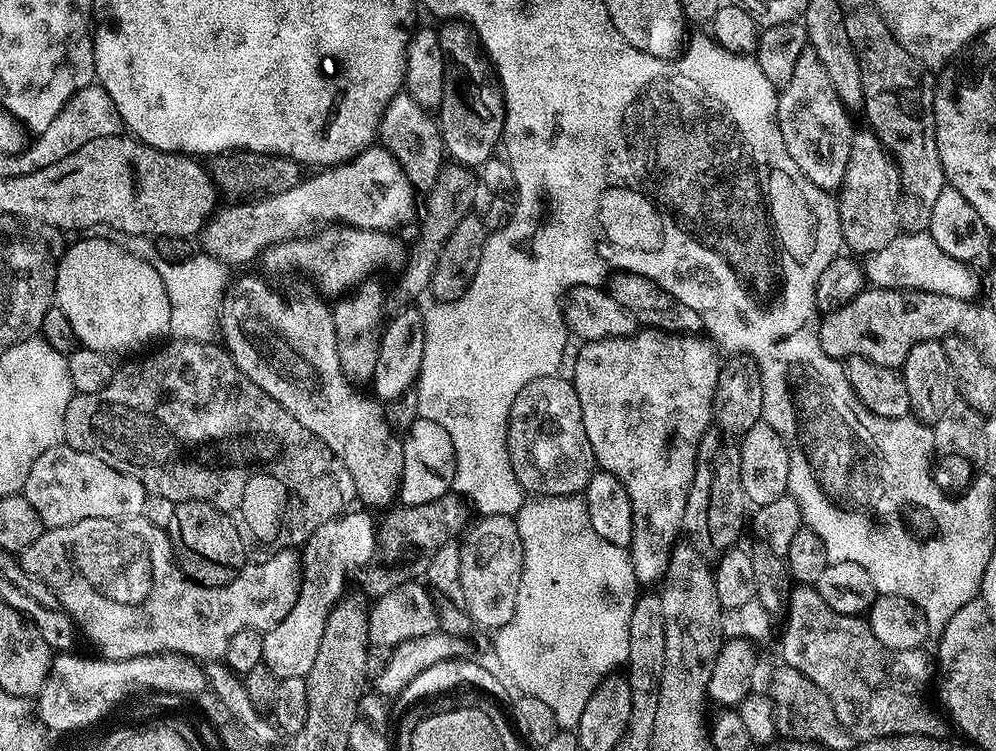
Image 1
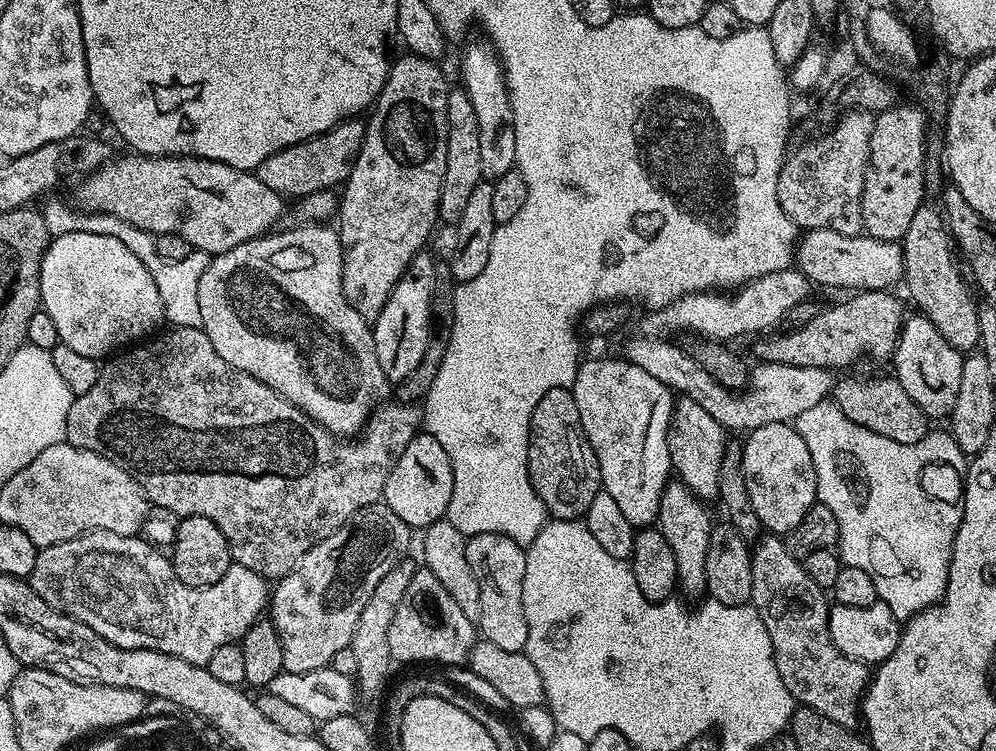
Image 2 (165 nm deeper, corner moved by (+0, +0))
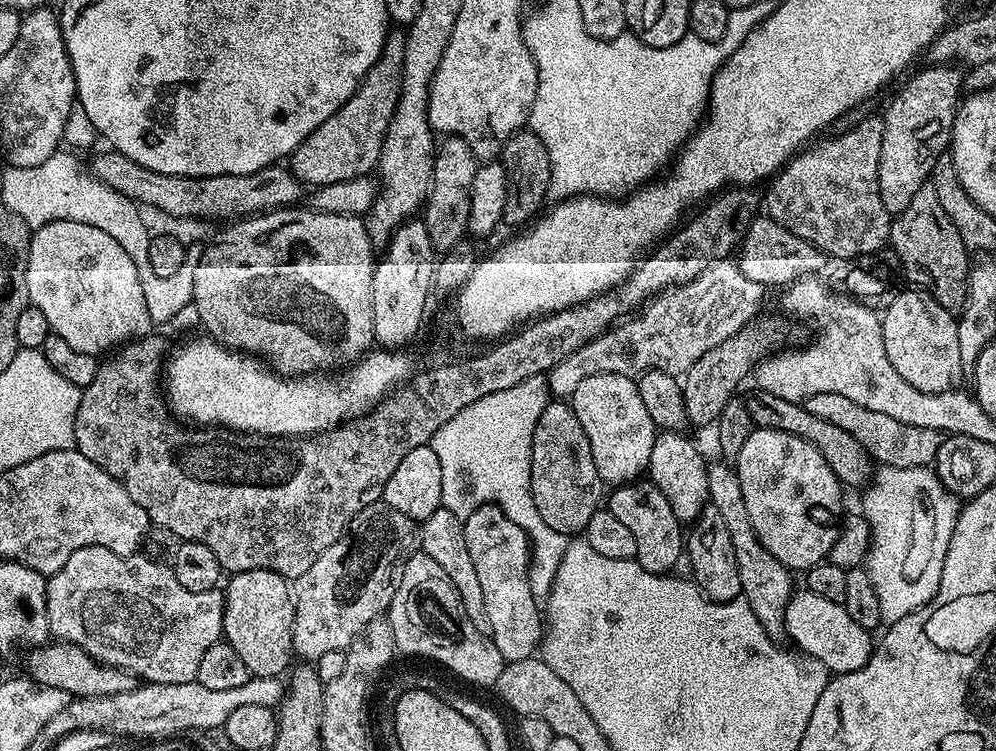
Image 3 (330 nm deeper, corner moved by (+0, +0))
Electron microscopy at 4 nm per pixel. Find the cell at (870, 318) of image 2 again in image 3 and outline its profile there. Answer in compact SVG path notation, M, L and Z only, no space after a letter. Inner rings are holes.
M761 315L759 318L751 320L742 330L738 330L738 334L726 338L726 342L718 342L718 346L714 346L714 350L706 350L706 354L702 354L702 358L698 358L698 362L694 362L694 366L690 366L690 370L684 373L682 387L689 425L715 425L726 402L737 395L736 387L751 372L753 375L754 369L760 361L767 358L769 354L779 353L785 346L793 343L793 341L791 342L793 321L787 315L779 315Z

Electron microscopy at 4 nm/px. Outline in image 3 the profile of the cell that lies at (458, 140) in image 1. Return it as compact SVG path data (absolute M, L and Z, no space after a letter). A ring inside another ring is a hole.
M448 136L439 141L436 161L432 167L432 185L422 209L422 219L430 234L430 242L437 253L449 252L459 240L469 235L470 190L478 161L470 146L460 136Z

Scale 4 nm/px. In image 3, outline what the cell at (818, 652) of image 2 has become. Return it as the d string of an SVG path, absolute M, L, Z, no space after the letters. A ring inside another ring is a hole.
M728 462L720 463L724 464L709 463L708 498L711 507L716 508L718 514L722 514L722 522L726 522L726 531L730 533L730 542L734 546L734 558L738 558L738 574L742 574L743 599L748 601L750 610L754 610L758 622L762 622L762 626L768 633L774 638L783 637L785 635L784 615L786 614L786 606L788 600L794 594L794 587L792 588L793 573L782 562L778 562L778 558L774 558L774 554L767 552L762 546L762 542L754 534L754 530L750 526L750 514L746 514L746 502L742 499L742 486L736 477L735 467Z

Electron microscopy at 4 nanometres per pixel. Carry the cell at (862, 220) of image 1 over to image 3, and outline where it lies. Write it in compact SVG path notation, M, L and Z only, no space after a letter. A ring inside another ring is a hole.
M950 64L927 67L921 72L913 71L903 81L904 89L897 94L896 101L882 112L884 133L882 158L878 162L878 190L889 214L910 206L914 194L929 183L934 162L938 162L943 152L949 151L952 143L952 127L962 100L960 92L964 88L965 73Z

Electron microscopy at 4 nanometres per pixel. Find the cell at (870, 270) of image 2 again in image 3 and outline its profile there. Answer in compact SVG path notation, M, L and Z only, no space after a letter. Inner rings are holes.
M764 214L757 215L753 219L738 249L738 263L742 274L746 274L754 282L765 286L792 284L793 281L800 280L803 276L819 273L821 271L819 268L824 262L826 262L826 256L819 248L798 238L798 234L786 230L777 220Z

